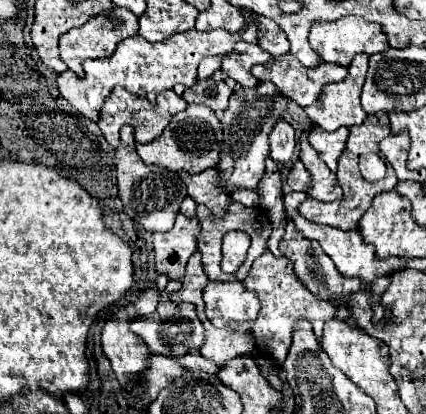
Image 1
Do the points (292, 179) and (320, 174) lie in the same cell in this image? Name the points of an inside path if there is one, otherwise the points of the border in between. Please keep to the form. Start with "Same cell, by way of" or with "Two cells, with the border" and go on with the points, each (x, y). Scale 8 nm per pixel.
Two cells, with the border (299, 160), (305, 165), (306, 171), (308, 171), (308, 173), (311, 175), (310, 184), (308, 185), (308, 189), (306, 189), (304, 193)

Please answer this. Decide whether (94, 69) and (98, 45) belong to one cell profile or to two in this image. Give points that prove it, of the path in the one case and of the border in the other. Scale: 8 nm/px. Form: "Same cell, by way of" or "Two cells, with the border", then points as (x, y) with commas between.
Two cells, with the border (68, 69), (72, 70), (78, 77), (82, 77), (84, 75), (83, 62), (85, 60), (104, 59), (105, 56), (113, 54), (123, 40), (138, 35)

